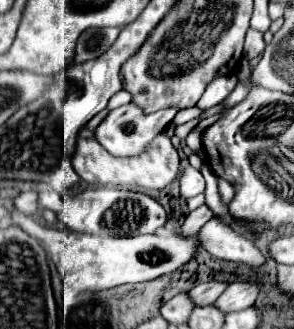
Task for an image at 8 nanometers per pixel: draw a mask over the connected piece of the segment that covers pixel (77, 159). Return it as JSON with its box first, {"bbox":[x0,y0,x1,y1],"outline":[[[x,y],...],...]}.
{"bbox":[72,134,180,190],"outline":[[[158,134],[148,146],[144,156],[136,158],[116,158],[110,152],[106,152],[94,138],[78,138],[76,152],[72,156],[72,166],[76,174],[88,182],[88,184],[126,184],[126,186],[142,186],[142,188],[152,188],[152,190],[162,190],[168,186],[176,176],[178,176],[178,166],[180,158],[176,148],[172,146],[170,138],[164,134]]]}

